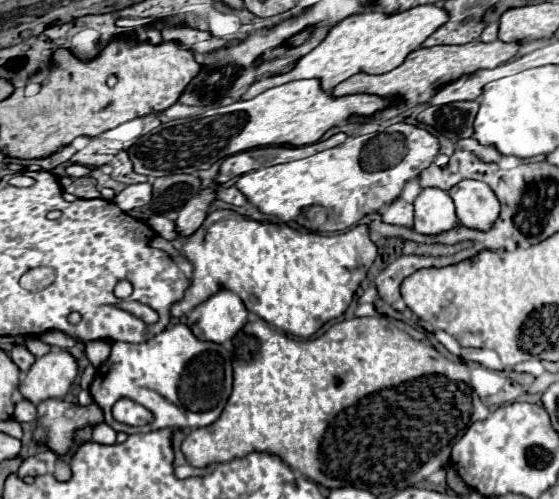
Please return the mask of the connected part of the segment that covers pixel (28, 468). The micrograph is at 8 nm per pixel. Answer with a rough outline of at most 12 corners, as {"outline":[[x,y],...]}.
{"outline":[[28,458],[20,466],[18,476],[46,474],[42,460]]}

